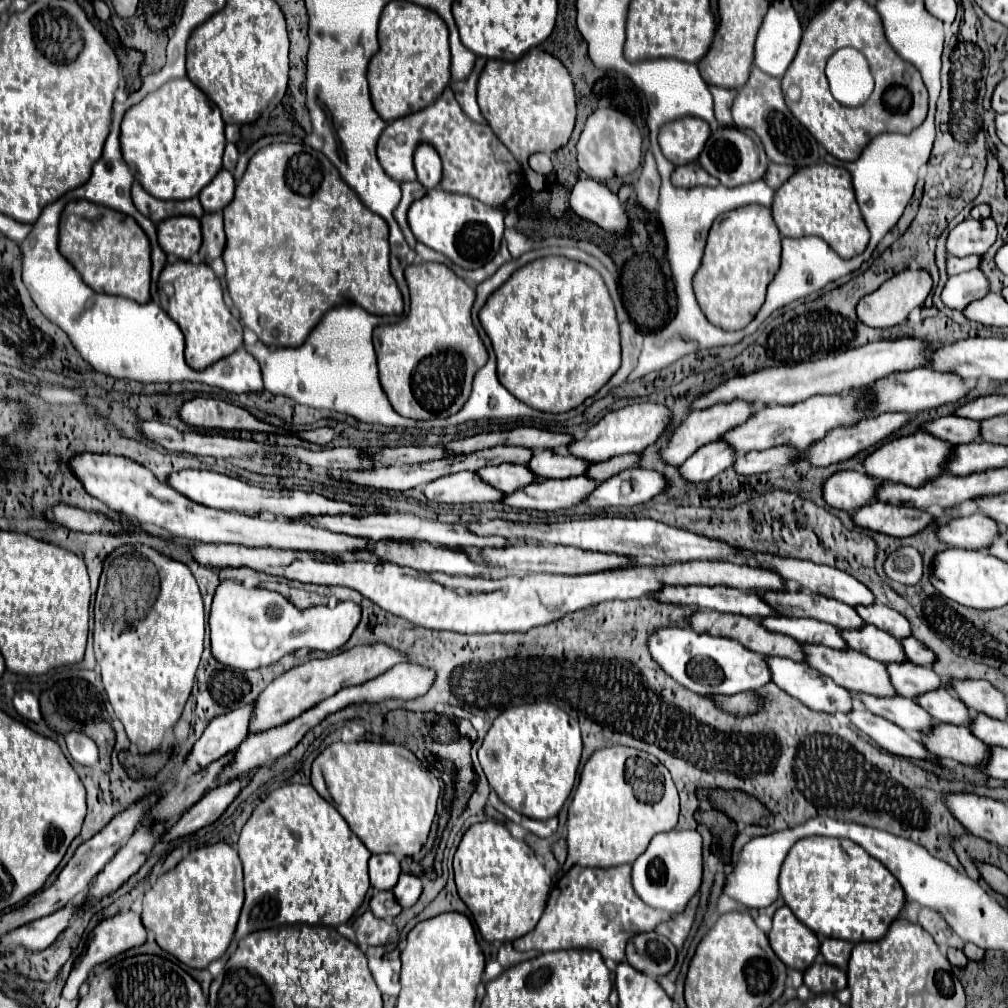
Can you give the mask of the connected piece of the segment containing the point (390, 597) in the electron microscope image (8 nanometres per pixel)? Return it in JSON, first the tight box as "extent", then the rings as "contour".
{"extent":[189,544,781,634],"contour":[[[189,544],[191,556],[205,570],[225,570],[249,566],[251,570],[281,576],[297,582],[323,586],[347,586],[361,592],[365,598],[383,610],[401,616],[417,626],[431,630],[451,630],[461,634],[489,632],[527,632],[563,618],[569,612],[605,600],[641,598],[661,586],[691,586],[691,584],[723,584],[739,590],[781,590],[781,576],[767,568],[731,564],[731,562],[685,562],[673,566],[631,566],[623,570],[607,570],[585,576],[503,576],[503,578],[469,578],[449,576],[441,572],[419,572],[407,566],[375,560],[349,560],[339,554],[317,554],[307,550],[273,550],[245,548],[237,544]]]}

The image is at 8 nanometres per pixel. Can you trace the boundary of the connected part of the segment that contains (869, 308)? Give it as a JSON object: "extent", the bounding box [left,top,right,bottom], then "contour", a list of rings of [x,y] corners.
{"extent":[857,270,931,328],"contour":[[[905,270],[893,278],[889,278],[885,284],[881,284],[873,294],[867,294],[857,304],[857,316],[861,318],[861,324],[869,328],[891,328],[901,322],[905,322],[907,314],[921,306],[927,294],[931,292],[931,276],[925,270]]]}

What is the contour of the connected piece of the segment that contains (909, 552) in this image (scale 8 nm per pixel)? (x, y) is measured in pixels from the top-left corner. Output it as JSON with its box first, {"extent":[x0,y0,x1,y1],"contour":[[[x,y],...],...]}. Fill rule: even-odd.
{"extent":[883,546,923,584],"contour":[[[909,546],[897,548],[883,562],[883,570],[895,582],[917,584],[921,574],[923,574],[921,556],[919,556],[919,552],[915,548],[909,548]]]}

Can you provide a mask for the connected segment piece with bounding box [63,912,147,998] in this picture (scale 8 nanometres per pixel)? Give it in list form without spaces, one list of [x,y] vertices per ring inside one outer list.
[[[119,912],[119,914],[111,916],[111,918],[103,918],[103,920],[93,928],[91,940],[89,940],[89,946],[87,946],[83,958],[77,958],[77,962],[75,962],[71,974],[69,974],[69,980],[67,980],[67,984],[65,984],[63,996],[65,996],[65,998],[75,998],[79,986],[87,980],[89,972],[91,972],[97,964],[107,962],[109,958],[113,958],[113,956],[117,956],[117,954],[129,950],[129,948],[141,946],[141,944],[145,942],[145,938],[147,938],[147,930],[145,930],[145,926],[141,924],[141,916],[135,914],[135,912]]]

